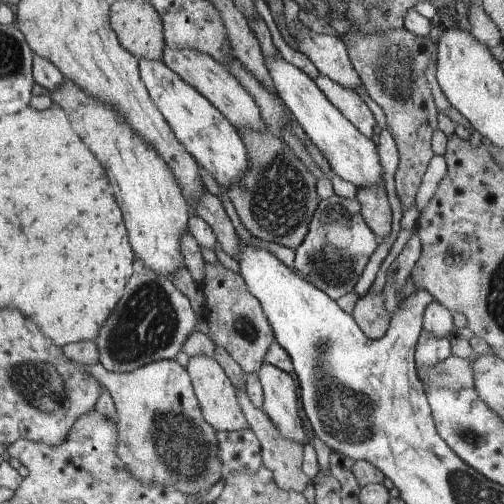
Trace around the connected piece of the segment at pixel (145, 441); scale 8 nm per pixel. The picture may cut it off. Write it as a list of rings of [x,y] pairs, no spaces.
[[[178,361],[150,362],[126,373],[108,372],[101,363],[84,370],[92,373],[114,400],[120,438],[116,454],[134,478],[178,486],[188,495],[209,489],[226,475],[218,458],[217,430],[202,416],[190,374]]]

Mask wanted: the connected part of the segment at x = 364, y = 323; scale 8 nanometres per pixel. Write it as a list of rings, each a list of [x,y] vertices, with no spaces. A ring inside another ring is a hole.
[[[368,290],[356,301],[351,315],[369,341],[382,338],[390,327],[391,315],[384,306],[382,291],[374,293]]]

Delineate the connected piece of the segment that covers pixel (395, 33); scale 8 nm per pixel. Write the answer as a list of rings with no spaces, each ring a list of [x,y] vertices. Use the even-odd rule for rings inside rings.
[[[408,29],[378,31],[378,34],[363,35],[347,31],[347,50],[354,70],[359,73],[362,85],[370,98],[383,109],[387,129],[399,150],[398,170],[395,172],[395,193],[404,208],[416,203],[417,191],[422,176],[427,170],[432,152],[432,134],[437,128],[438,110],[424,78],[430,64],[431,52],[436,52],[430,37],[416,36]]]

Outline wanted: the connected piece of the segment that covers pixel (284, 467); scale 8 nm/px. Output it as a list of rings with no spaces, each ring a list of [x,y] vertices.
[[[244,383],[242,386],[238,386],[236,391],[240,408],[242,408],[244,416],[246,416],[249,428],[252,429],[252,432],[254,432],[256,438],[259,440],[262,464],[268,468],[268,470],[271,470],[275,483],[282,490],[304,492],[306,486],[311,484],[312,481],[302,470],[304,454],[303,444],[294,442],[294,440],[286,440],[286,438],[278,432],[278,428],[274,426],[274,422],[272,422],[270,418],[266,416],[264,410],[258,407],[248,396]]]

